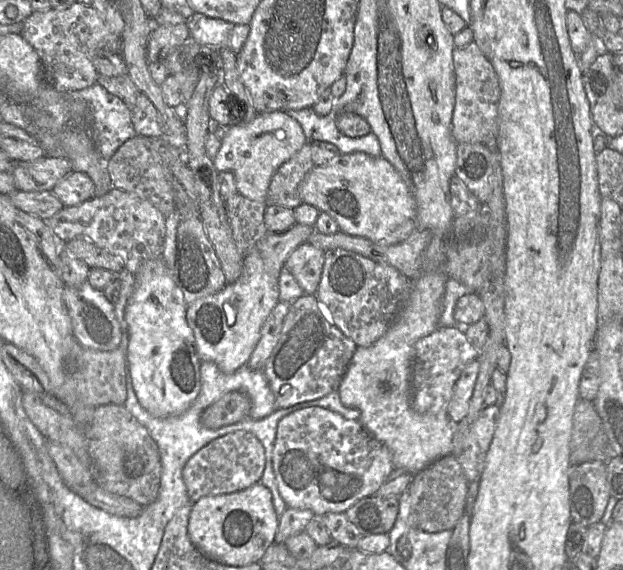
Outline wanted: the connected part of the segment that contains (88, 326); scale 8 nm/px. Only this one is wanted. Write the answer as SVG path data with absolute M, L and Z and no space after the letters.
M88 280L79 287L65 285L63 302L71 319L73 336L82 346L102 351L113 350L119 346L121 332L114 304L101 290L94 288Z

